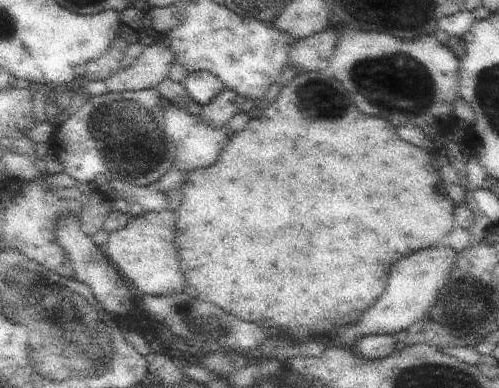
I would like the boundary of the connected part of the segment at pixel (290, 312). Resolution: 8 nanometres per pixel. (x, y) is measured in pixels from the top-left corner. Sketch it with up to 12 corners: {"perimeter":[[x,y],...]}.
{"perimeter":[[295,73],[175,211],[223,311],[356,324],[455,227],[434,154]]}

